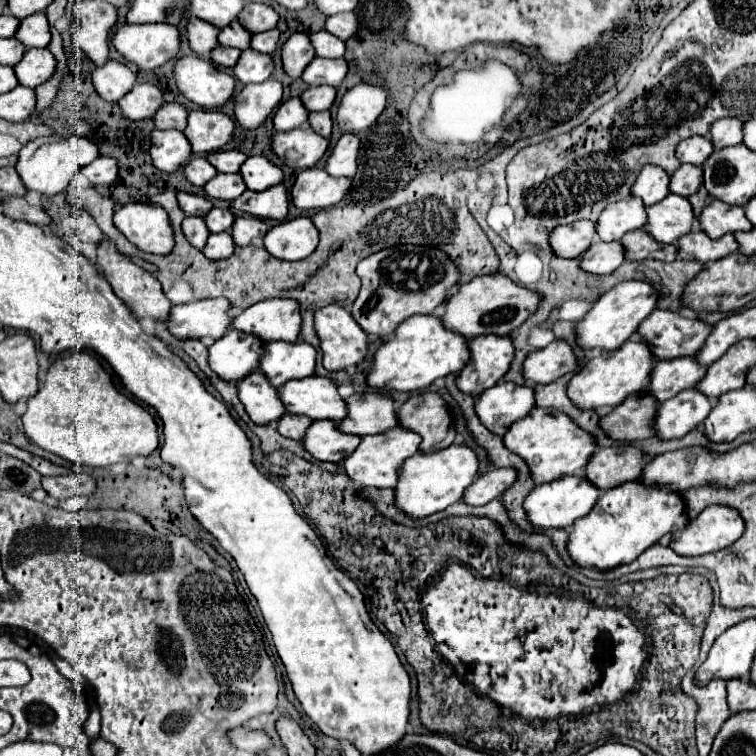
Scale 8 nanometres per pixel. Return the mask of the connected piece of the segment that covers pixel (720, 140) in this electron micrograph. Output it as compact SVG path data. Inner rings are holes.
M726 117L726 119L720 119L712 125L710 129L710 139L712 139L712 145L716 149L722 149L722 147L728 147L728 145L738 145L742 143L742 121L740 119L734 119L734 117Z

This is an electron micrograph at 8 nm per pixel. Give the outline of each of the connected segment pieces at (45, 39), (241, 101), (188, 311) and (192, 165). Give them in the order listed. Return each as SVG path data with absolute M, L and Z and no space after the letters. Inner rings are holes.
M44 13L30 15L20 21L16 39L20 39L26 47L48 47L52 33L48 27L48 17Z
M268 79L258 85L246 85L234 97L236 123L240 123L244 129L256 129L280 103L282 91L284 87L276 79Z
M202 299L176 305L170 311L168 329L178 339L220 339L232 323L232 303L228 299Z
M194 157L194 159L190 159L190 163L184 167L184 173L186 173L186 179L190 183L194 183L194 185L204 185L214 175L218 175L216 167L212 167L206 157Z

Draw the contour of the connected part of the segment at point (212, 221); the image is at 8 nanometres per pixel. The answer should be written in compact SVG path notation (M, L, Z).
M212 209L206 215L206 225L210 229L210 233L222 233L222 231L230 231L234 223L234 215L228 209Z

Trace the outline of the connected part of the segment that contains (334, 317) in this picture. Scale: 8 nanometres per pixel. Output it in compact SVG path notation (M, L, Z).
M328 305L316 311L316 333L322 341L324 367L340 371L358 365L368 355L368 333L352 319L342 305Z

